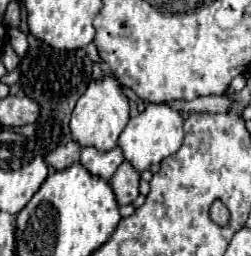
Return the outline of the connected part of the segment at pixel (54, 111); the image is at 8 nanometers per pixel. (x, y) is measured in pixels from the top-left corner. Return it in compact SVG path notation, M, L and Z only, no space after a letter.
M38 44L20 62L20 84L24 92L34 98L40 106L40 118L30 126L30 138L34 138L36 148L40 148L44 160L54 170L64 170L78 162L80 146L70 136L70 114L76 100L84 94L92 82L92 60L84 50L54 50L48 44Z

